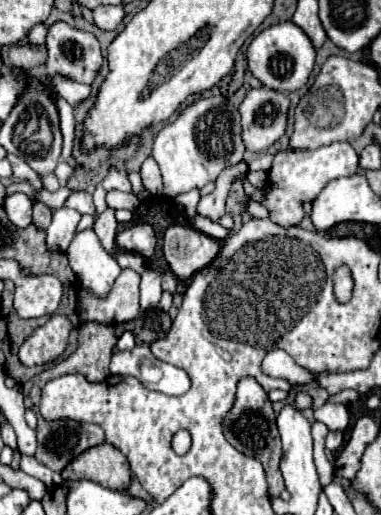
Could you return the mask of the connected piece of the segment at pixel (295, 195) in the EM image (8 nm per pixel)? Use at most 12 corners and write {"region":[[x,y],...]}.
{"region":[[346,141],[278,151],[268,177],[270,219],[302,221],[304,201],[358,171]]}

